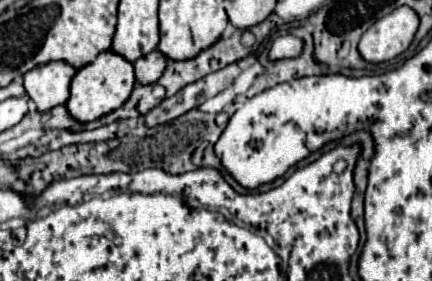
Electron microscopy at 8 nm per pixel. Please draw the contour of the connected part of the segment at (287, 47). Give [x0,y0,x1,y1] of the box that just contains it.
[269,36,303,62]

